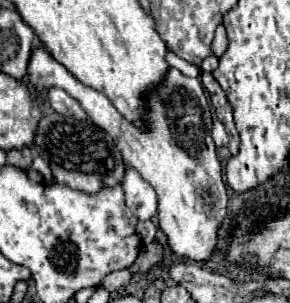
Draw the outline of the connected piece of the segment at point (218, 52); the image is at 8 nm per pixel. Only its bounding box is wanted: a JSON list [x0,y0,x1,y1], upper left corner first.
[211,24,227,58]

